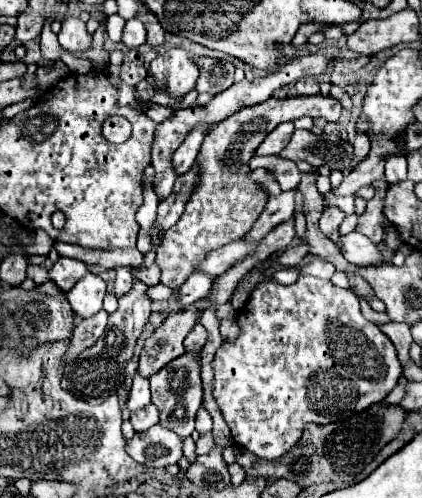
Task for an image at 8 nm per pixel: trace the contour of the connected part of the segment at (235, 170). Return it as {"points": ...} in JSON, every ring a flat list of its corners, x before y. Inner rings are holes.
{"points":[[312,94,308,98,288,96,284,100,268,98,262,104,242,108,210,130,198,156,200,186,188,200,180,220,164,232,164,240,156,250,156,264,162,268,160,282,172,290,178,290,178,286,184,284,184,278,188,278,188,274,204,260,208,252,240,240,252,228,256,218,262,214,268,196,264,196,264,190,258,184,250,182,248,160,270,130,274,130,280,122,292,122,302,116,322,116,328,122,336,122,340,108,342,106,336,98,322,94]]}

